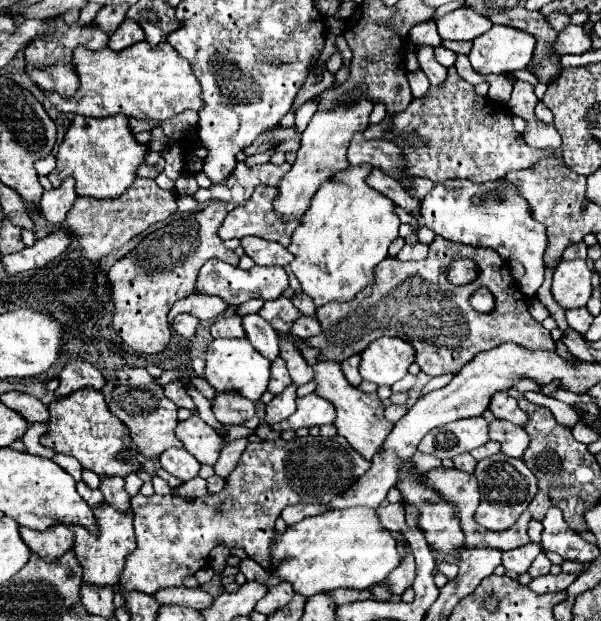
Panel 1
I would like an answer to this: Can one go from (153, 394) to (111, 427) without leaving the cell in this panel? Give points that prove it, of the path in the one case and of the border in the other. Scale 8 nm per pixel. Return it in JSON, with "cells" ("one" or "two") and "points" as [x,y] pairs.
{"cells":"two","points":[[108,404],[109,410],[125,424],[126,429],[129,429],[129,434],[133,439],[135,448],[138,449],[138,453],[141,455]]}

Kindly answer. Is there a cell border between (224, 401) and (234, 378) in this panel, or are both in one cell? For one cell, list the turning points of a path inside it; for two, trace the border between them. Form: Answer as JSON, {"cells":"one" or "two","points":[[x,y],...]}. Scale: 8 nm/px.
{"cells":"two","points":[[216,391],[240,392],[243,396],[245,396],[245,398],[249,398],[249,400],[254,401]]}

